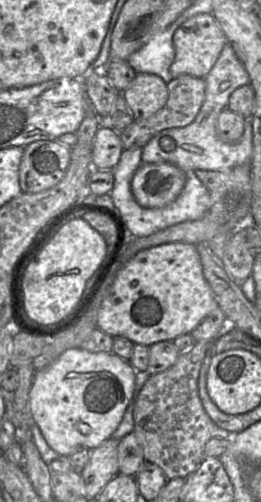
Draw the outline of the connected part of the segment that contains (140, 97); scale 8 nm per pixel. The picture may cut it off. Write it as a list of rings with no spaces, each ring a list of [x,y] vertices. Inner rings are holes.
[[[150,73],[137,74],[122,94],[134,120],[150,117],[168,100],[167,83],[161,77]]]

